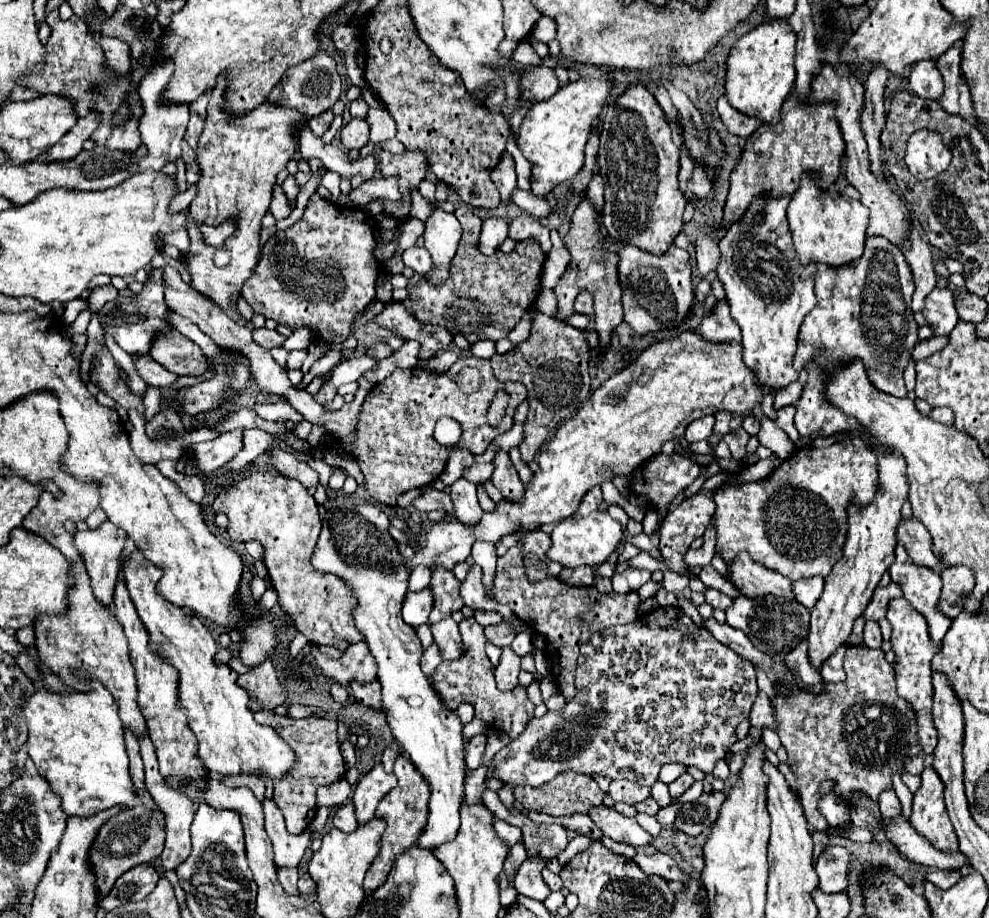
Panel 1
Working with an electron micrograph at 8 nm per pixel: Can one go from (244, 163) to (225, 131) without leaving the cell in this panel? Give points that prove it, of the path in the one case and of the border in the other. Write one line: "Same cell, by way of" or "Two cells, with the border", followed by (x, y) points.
Same cell, by way of (243, 151)

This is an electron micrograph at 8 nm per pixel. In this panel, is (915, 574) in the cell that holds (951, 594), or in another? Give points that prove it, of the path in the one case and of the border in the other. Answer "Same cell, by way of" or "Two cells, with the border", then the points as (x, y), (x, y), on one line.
Two cells, with the border (939, 571), (942, 580), (942, 590), (935, 608), (940, 613), (943, 613), (943, 616), (950, 617), (952, 620)

